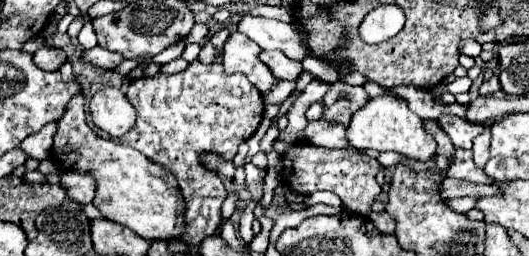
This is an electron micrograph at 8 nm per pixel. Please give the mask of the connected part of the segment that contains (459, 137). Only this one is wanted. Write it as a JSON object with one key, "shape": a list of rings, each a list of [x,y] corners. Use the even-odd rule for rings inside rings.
{"shape":[[[449,114],[441,116],[441,118],[439,118],[439,124],[441,124],[441,128],[449,134],[449,138],[451,138],[453,144],[455,144],[455,148],[465,148],[465,150],[469,150],[471,144],[473,144],[473,138],[479,136],[479,134],[485,130],[483,126],[479,128],[479,126],[463,120],[463,118],[449,116]]]}

